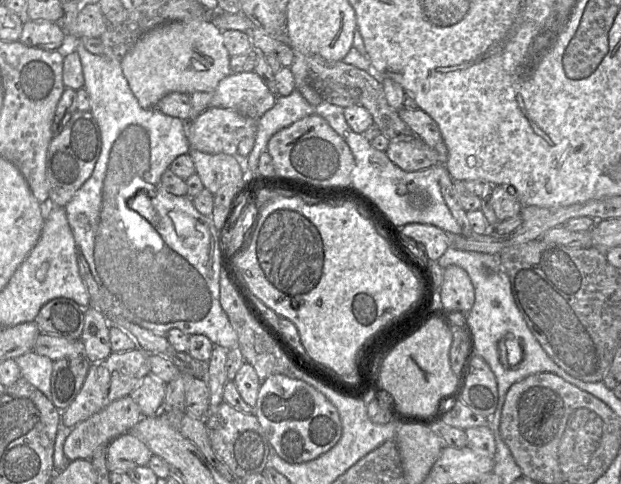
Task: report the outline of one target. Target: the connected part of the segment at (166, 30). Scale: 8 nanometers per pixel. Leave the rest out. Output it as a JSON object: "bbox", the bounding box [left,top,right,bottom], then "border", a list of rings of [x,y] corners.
{"bbox":[121,19,232,109],"border":[[[194,19],[169,22],[148,31],[123,57],[121,67],[140,106],[150,109],[172,92],[213,93],[219,82],[232,73],[230,58],[222,31],[211,21]]]}

